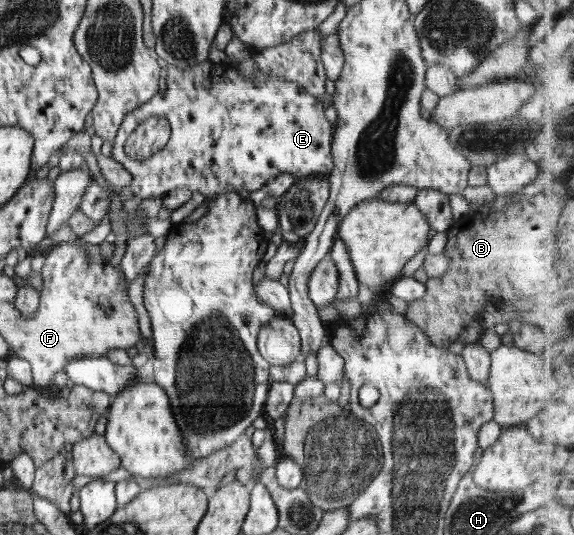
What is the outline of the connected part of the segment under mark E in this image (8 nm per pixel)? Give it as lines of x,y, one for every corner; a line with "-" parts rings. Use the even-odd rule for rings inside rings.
209,59
188,67
188,68
178,68
177,66
168,66
168,74
166,79
167,89
164,92
158,91
149,102
143,107
139,107
134,111
131,111
122,122
122,125
118,128
118,133
114,138
113,150
111,157
113,157
117,162
121,162
122,167
132,176
131,181
131,191
134,196
141,197
141,199
149,199
151,197
162,197
171,190
177,188
187,187
191,192
199,192
204,196
209,197
213,194
221,194
221,192
236,191
242,189
244,186
247,190
257,191
263,189
272,180
277,177
282,176
285,173
293,175
296,181
304,181
305,179
314,179
315,177
323,177
329,175
333,170
334,163
332,157
332,140
334,133
334,125
331,124
325,116
325,109
323,107
323,102
317,100
317,96
309,94
303,86
297,85
297,82
289,82
289,80
283,80
279,76
265,75
261,70
257,71
251,77
245,77
241,75
240,72
232,67
232,64
216,64
211,62
-
151,116
161,116
167,119
170,124
170,139
165,148
159,151
156,155
149,157
148,159
135,160
132,159
125,152
126,140
130,137
132,132
145,120

